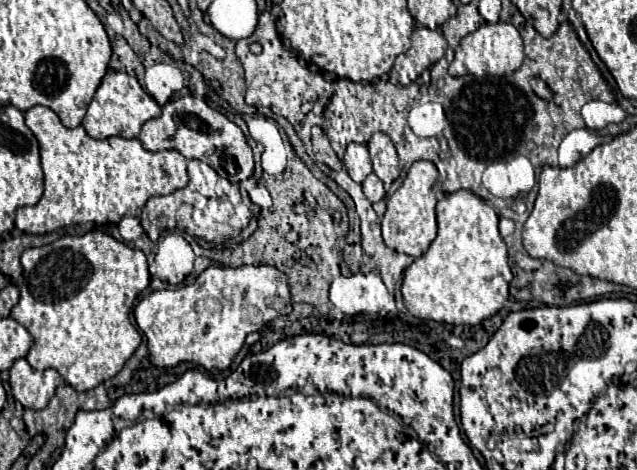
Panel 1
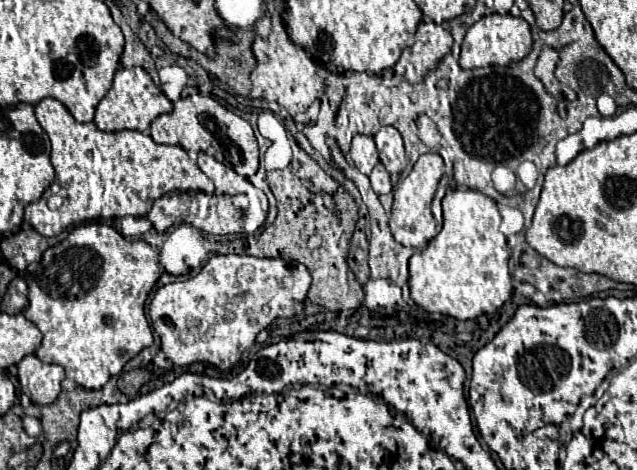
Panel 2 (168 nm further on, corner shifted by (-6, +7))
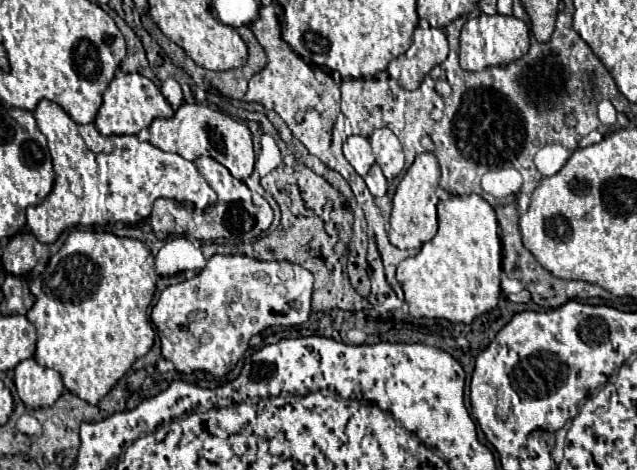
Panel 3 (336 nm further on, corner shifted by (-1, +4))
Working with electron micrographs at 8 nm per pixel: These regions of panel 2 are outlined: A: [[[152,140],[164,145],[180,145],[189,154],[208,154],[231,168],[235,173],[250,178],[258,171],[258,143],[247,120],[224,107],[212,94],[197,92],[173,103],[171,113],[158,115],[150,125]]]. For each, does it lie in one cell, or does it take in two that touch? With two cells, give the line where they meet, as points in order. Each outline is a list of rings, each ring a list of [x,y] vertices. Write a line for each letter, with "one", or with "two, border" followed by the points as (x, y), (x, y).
A: one

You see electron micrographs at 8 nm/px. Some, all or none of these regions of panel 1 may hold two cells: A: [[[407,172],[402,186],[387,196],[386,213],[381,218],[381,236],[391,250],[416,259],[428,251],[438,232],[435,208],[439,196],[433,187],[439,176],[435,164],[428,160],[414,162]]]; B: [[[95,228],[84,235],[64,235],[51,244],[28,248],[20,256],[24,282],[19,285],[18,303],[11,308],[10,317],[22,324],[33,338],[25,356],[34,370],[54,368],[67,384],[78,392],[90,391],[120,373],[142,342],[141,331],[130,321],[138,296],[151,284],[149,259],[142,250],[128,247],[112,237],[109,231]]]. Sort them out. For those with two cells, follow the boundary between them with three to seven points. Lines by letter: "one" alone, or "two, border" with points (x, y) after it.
A: one
B: one

